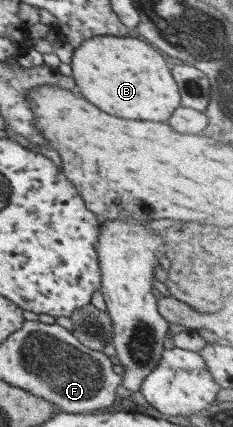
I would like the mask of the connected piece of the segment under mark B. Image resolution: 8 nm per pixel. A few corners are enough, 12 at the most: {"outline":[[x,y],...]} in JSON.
{"outline":[[135,38],[81,42],[70,59],[83,98],[105,114],[167,120],[170,68]]}

